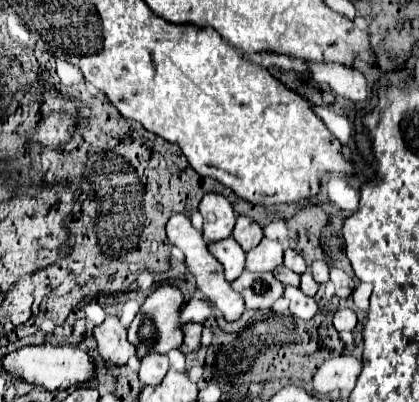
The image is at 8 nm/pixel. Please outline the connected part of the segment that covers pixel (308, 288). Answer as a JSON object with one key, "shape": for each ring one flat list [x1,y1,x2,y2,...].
{"shape":[[304,272,304,274,300,276,299,288,302,292,306,292,308,296,314,296,314,294,316,294,316,290,318,290,318,284,316,284,316,282,314,282,314,278,310,276,310,272]]}

